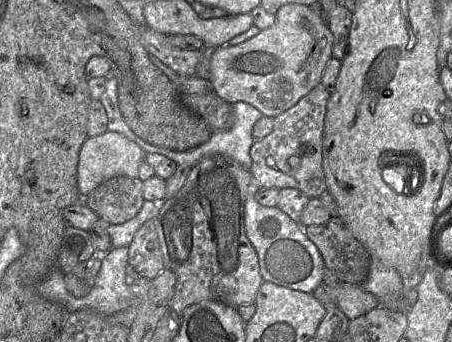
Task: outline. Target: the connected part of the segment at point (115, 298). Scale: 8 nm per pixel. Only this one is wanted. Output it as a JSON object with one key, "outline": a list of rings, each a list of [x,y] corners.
{"outline":[[[112,248],[102,258],[102,265],[95,283],[85,295],[87,304],[92,304],[100,313],[113,315],[131,306],[138,306],[138,299],[125,283],[128,266],[128,248]]]}

